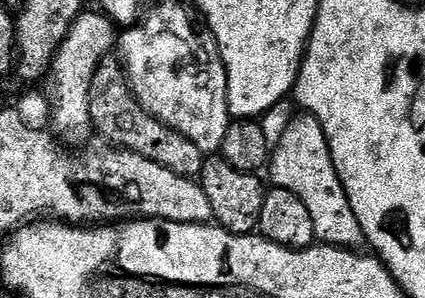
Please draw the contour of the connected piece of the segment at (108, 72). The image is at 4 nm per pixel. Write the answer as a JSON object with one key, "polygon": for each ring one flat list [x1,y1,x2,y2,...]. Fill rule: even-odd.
{"polygon":[[101,58,89,85,88,117,91,126,94,131,96,127,102,138,112,142,109,144,138,153,179,175,199,176,204,167,205,152,200,151,198,145,191,143,185,135,179,135,172,128,159,123,142,104,136,102,136,96,128,86,128,76,125,75,119,58]]}

